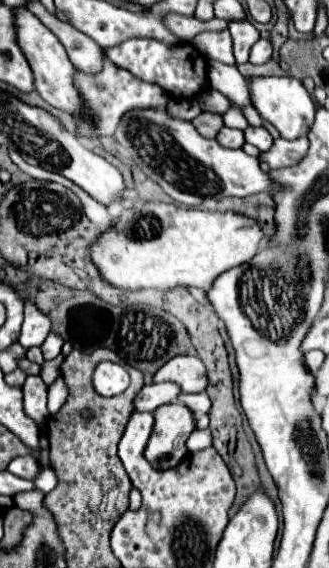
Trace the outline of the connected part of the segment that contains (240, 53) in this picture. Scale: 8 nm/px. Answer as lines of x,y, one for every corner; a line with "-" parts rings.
247,17
243,21
229,21
229,31
233,37
233,51
237,65
243,65
249,59
249,49
259,39
259,31
253,27
253,23
249,23

